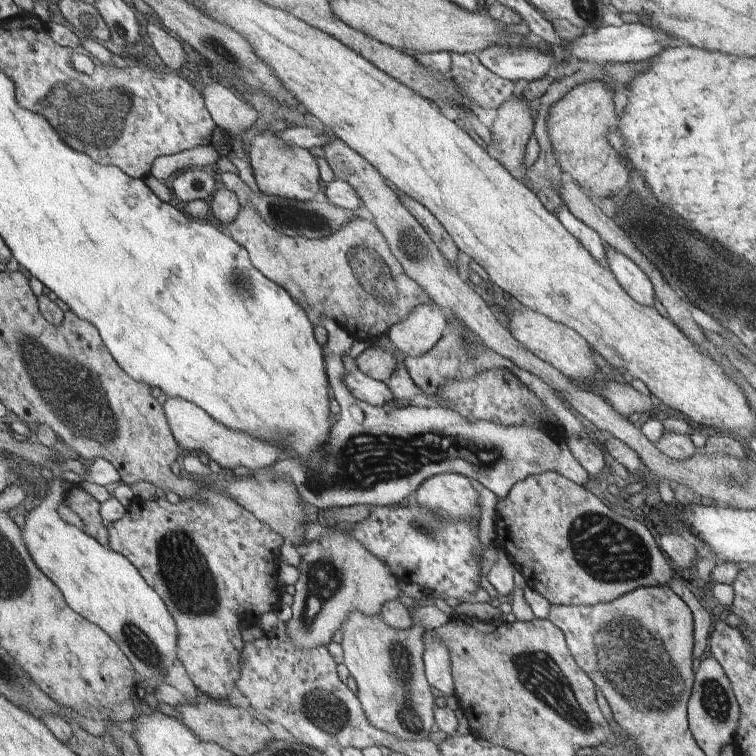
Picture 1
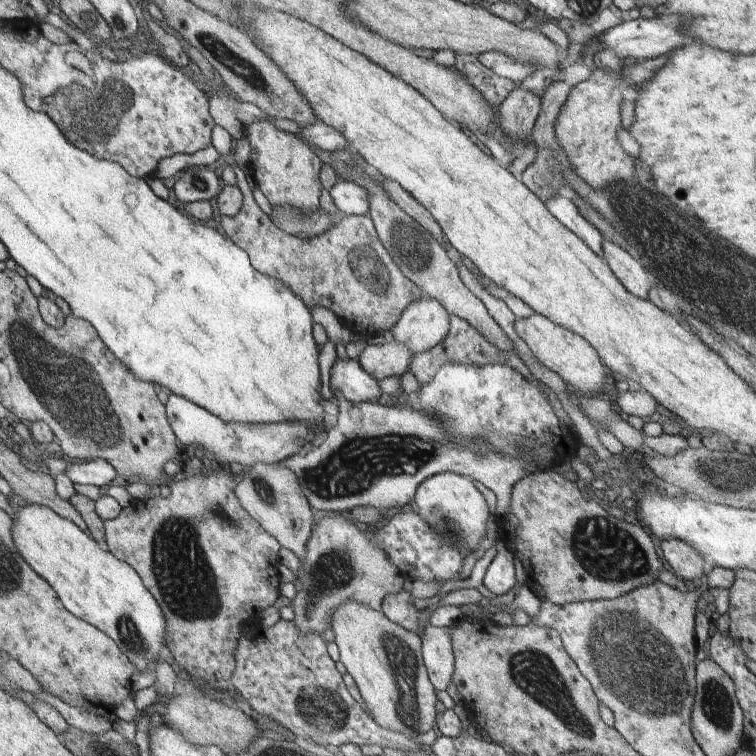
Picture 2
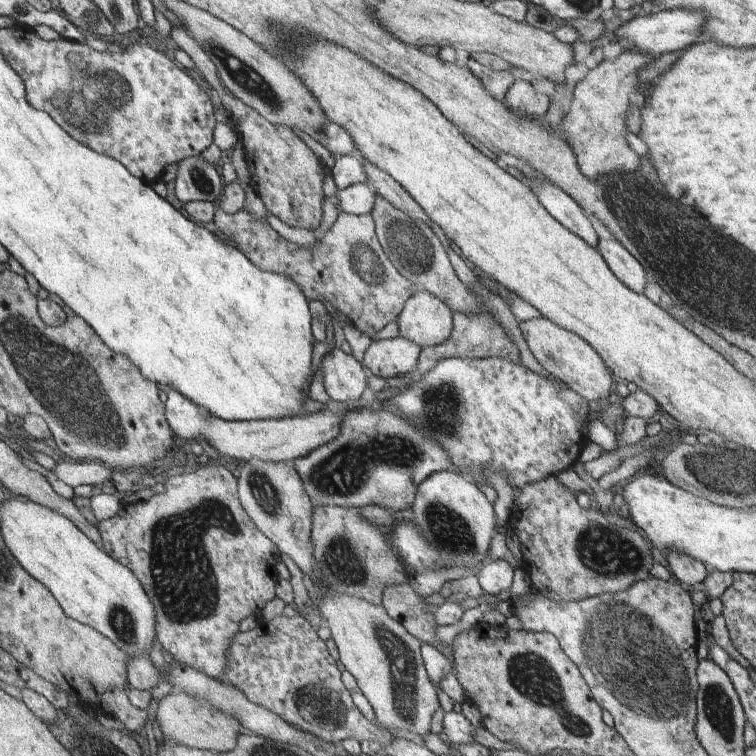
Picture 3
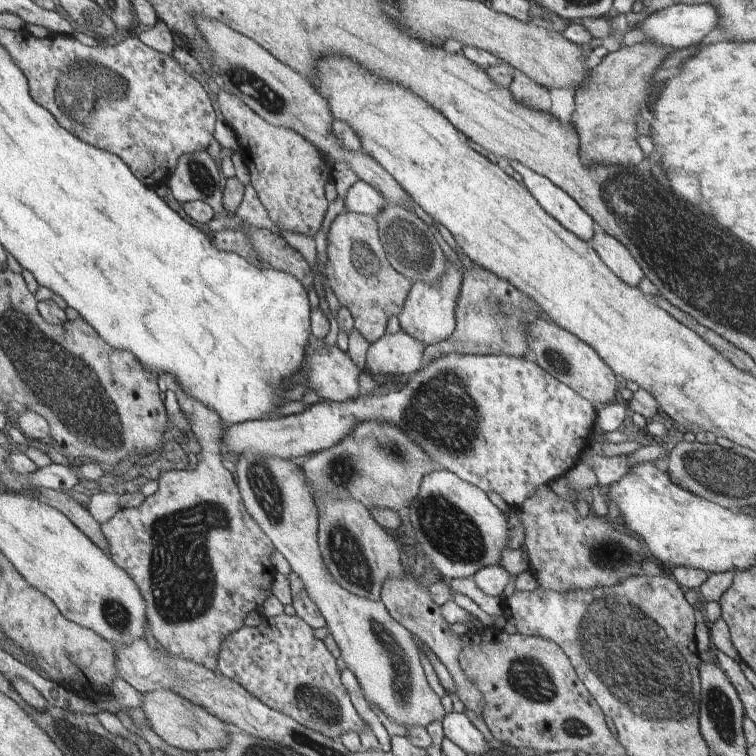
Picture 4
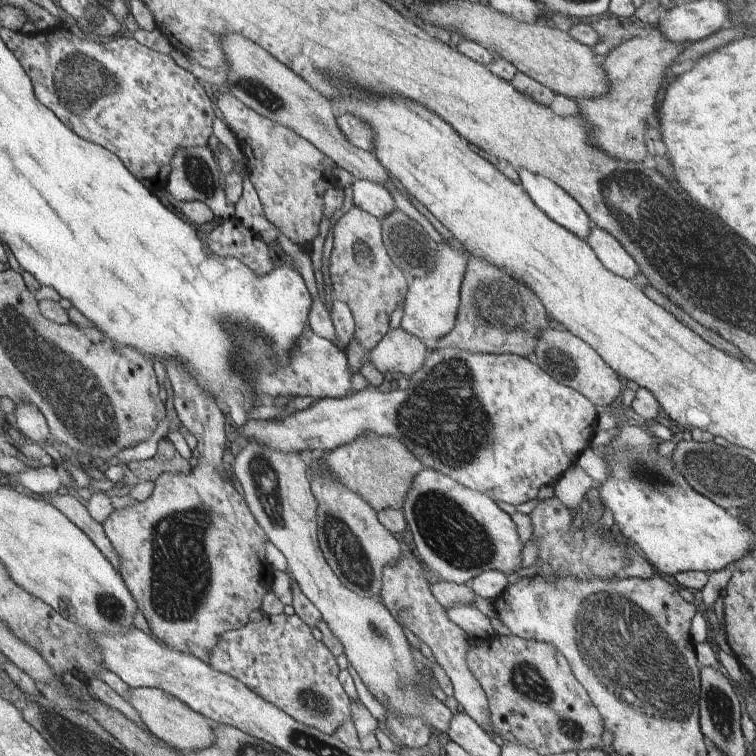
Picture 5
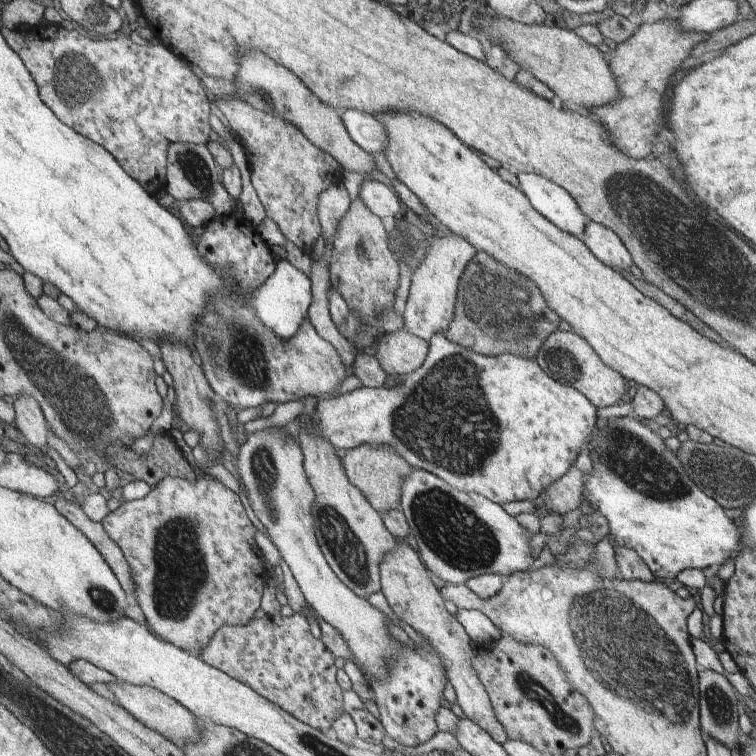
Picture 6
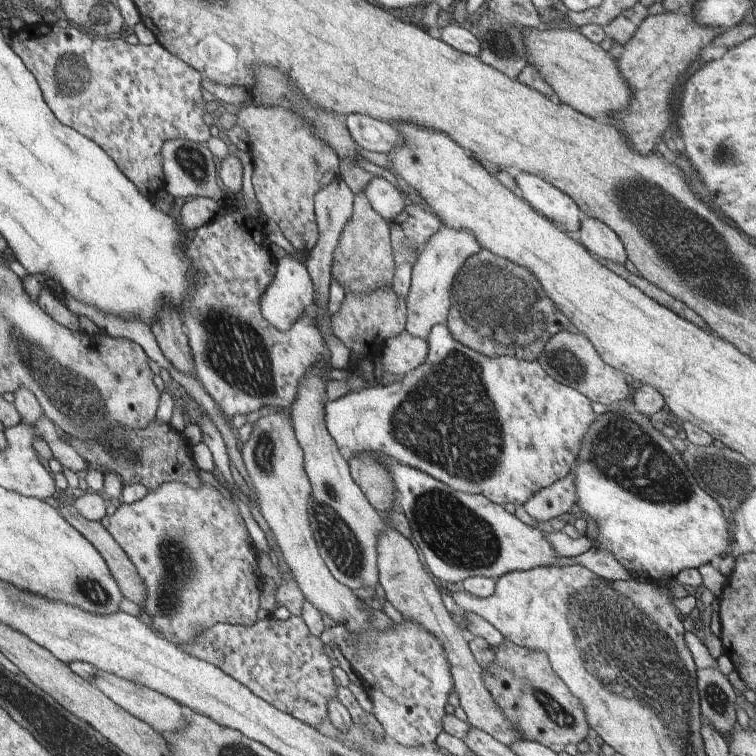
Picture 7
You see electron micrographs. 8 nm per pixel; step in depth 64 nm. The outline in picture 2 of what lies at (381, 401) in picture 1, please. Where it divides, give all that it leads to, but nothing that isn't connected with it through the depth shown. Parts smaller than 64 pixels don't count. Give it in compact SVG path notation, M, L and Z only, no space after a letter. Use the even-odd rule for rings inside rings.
M337 358L331 370L330 385L334 398L342 393L350 402L378 403L382 396L378 381L356 359L343 361Z

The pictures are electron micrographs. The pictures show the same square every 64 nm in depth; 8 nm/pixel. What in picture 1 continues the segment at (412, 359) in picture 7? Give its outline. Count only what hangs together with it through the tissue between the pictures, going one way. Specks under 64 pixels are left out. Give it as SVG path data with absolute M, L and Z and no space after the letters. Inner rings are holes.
M368 347L360 353L355 358L355 363L363 373L382 382L390 380L390 375L398 368L394 354L374 347Z

